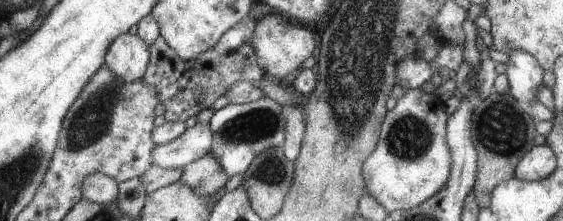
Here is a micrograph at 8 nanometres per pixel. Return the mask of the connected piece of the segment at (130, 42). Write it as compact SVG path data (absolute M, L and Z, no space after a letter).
M128 31L121 34L105 56L108 65L125 83L143 78L149 66L151 54L149 44L140 36Z

